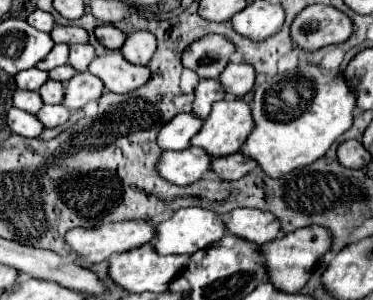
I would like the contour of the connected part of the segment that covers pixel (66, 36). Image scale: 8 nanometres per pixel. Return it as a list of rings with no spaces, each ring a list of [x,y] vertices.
[[[57,25],[51,31],[51,39],[55,43],[67,43],[67,45],[87,43],[89,41],[89,33],[83,27],[61,27],[61,25]]]

